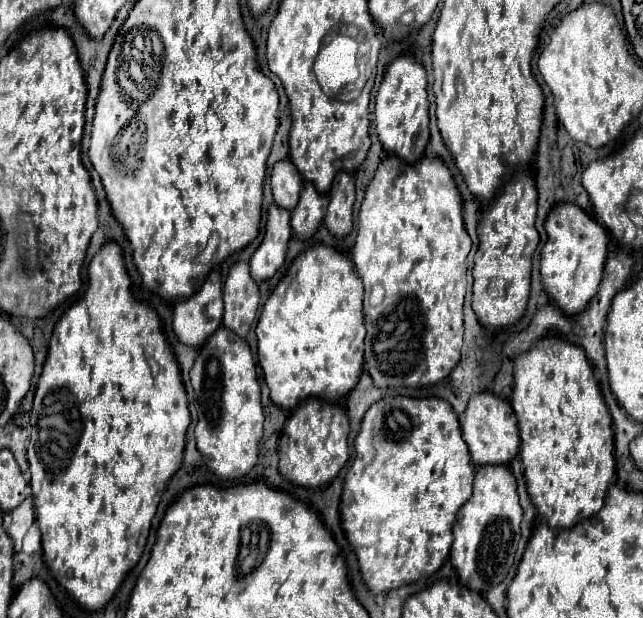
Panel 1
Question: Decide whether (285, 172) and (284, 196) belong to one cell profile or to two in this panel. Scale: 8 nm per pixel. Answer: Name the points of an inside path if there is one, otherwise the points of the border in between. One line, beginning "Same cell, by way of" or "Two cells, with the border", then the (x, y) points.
Same cell, by way of (277, 185)

